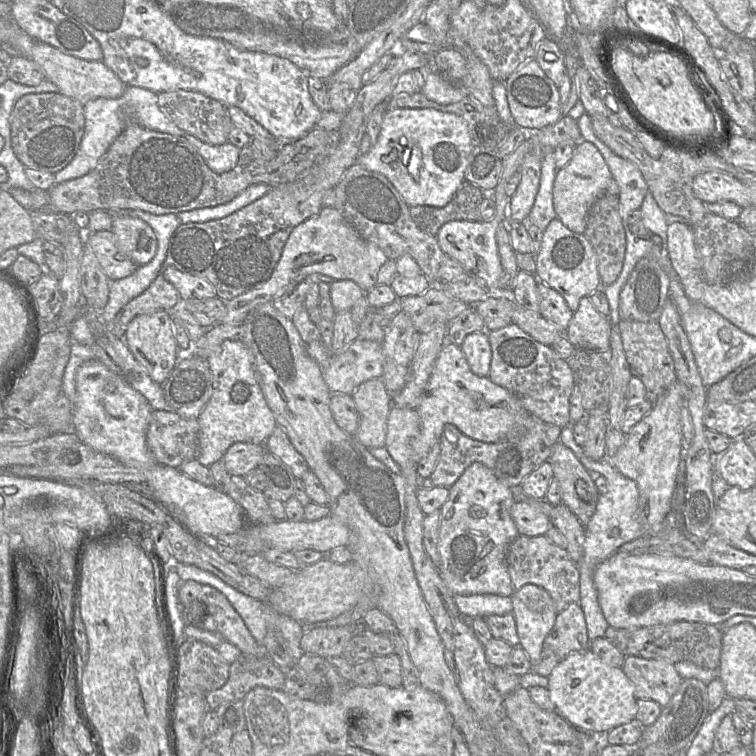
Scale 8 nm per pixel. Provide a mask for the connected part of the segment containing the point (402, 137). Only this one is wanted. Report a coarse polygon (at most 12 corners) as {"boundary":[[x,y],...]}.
{"boundary":[[388,108],[356,162],[409,207],[444,207],[474,143],[464,120]]}

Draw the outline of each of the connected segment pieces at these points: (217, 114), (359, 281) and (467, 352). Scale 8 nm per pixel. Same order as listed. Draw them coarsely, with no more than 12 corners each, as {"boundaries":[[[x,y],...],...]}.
{"boundaries":[[[190,90],[156,93],[161,110],[210,145],[228,142],[227,107]],[[335,207],[292,230],[271,277],[225,302],[241,326],[313,274],[366,293],[388,260]],[[488,333],[467,335],[460,348],[472,372],[488,377]]]}

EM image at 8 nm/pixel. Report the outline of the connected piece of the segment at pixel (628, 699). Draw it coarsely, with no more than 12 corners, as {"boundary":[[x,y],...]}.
{"boundary":[[590,650],[547,678],[555,711],[582,731],[635,720],[620,667]]}

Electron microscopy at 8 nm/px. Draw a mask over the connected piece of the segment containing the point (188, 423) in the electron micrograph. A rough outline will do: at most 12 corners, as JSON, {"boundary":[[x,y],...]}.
{"boundary":[[153,410],[146,442],[172,468],[198,456],[197,419]]}

